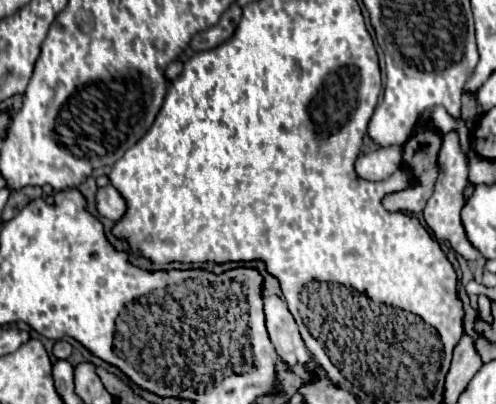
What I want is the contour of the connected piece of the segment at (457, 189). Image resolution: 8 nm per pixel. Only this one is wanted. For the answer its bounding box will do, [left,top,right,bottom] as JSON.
[424,132,478,260]

